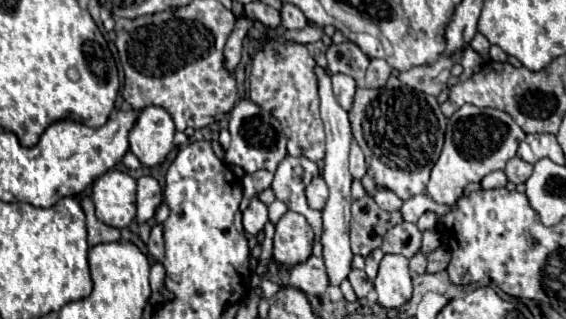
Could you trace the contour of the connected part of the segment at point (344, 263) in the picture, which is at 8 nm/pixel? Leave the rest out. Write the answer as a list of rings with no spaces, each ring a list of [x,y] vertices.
[[[314,66],[314,74],[318,78],[318,94],[320,94],[320,118],[324,122],[324,132],[326,132],[326,158],[324,158],[324,172],[322,178],[326,180],[330,188],[330,198],[322,210],[322,220],[324,220],[324,232],[322,232],[322,258],[328,274],[328,282],[338,286],[350,272],[352,264],[352,250],[350,250],[350,240],[348,240],[348,222],[350,222],[350,186],[352,178],[348,172],[348,152],[350,152],[350,142],[352,142],[352,130],[348,122],[348,112],[338,106],[334,94],[332,94],[332,84],[330,76],[322,66]]]

